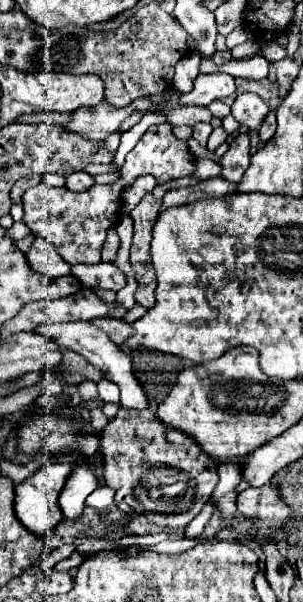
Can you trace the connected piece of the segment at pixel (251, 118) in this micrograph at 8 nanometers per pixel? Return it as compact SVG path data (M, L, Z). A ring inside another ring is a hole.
M252 92L238 94L234 104L232 104L234 120L246 130L258 130L264 116L268 114L268 110L270 108L264 104L264 100L258 94L252 94Z

